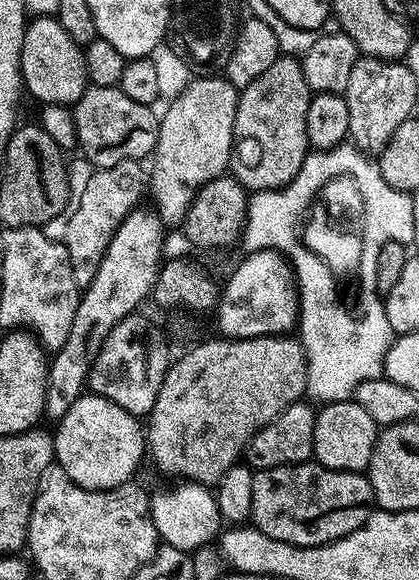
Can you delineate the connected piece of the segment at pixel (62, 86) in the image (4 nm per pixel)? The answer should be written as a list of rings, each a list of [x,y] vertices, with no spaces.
[[[36,16],[28,20],[23,36],[19,71],[22,84],[43,105],[74,106],[89,87],[83,49],[69,39],[65,27],[55,16]]]

